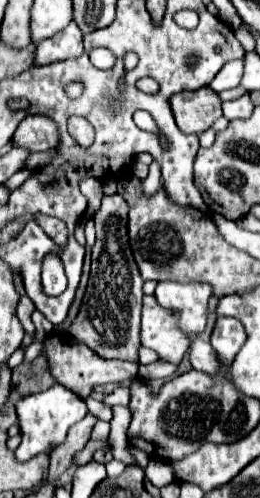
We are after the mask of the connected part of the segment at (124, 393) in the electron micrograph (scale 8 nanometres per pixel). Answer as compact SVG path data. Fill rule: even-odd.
M116 389L114 393L106 395L104 403L110 405L110 407L114 407L114 405L128 405L130 403L130 391L128 389Z

